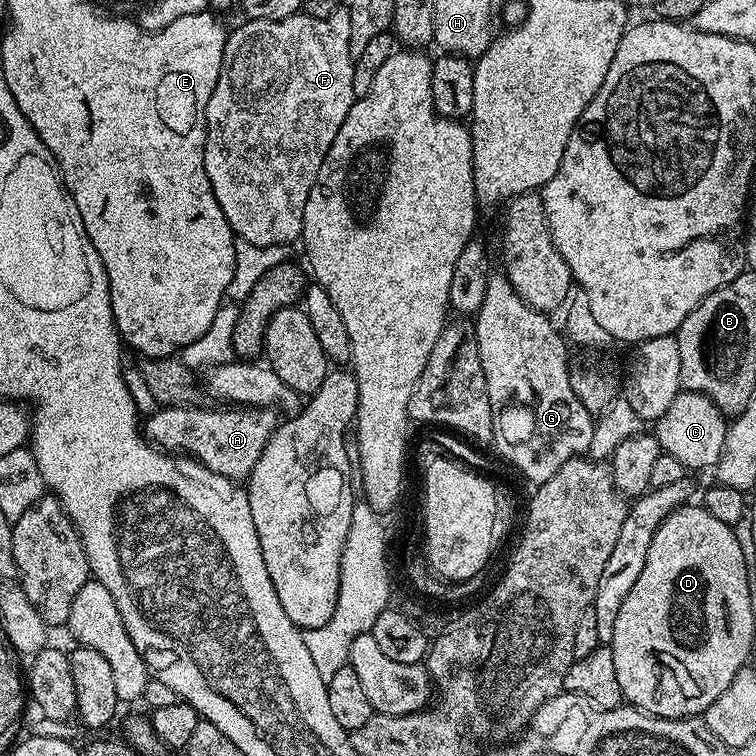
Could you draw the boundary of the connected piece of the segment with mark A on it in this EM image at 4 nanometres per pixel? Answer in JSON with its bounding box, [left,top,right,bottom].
[142,406,278,482]

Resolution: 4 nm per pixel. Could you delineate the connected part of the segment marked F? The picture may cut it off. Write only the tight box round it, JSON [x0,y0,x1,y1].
[204,10,357,247]

